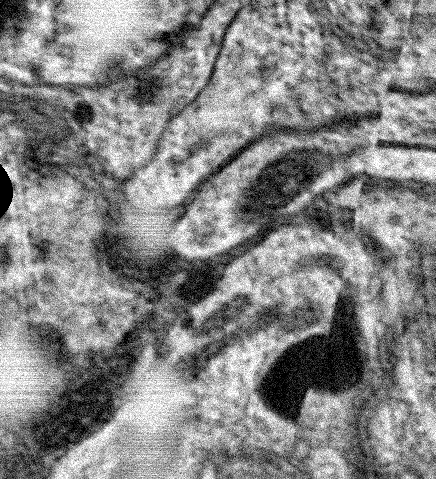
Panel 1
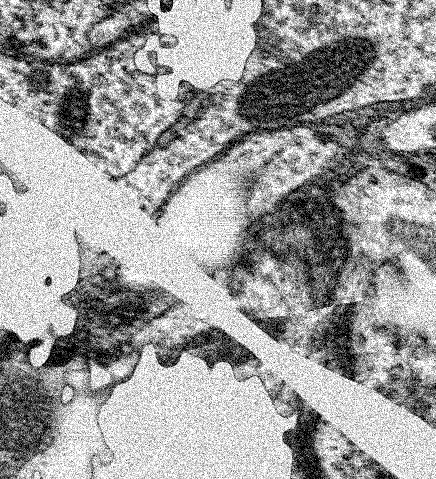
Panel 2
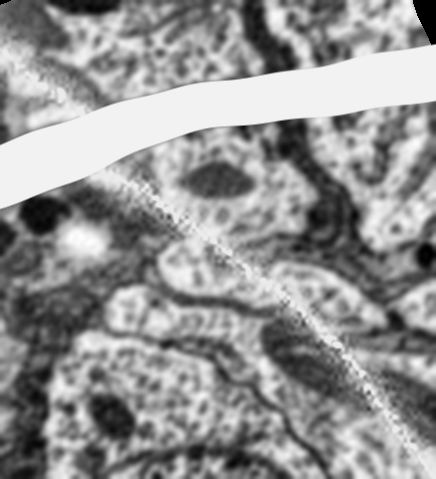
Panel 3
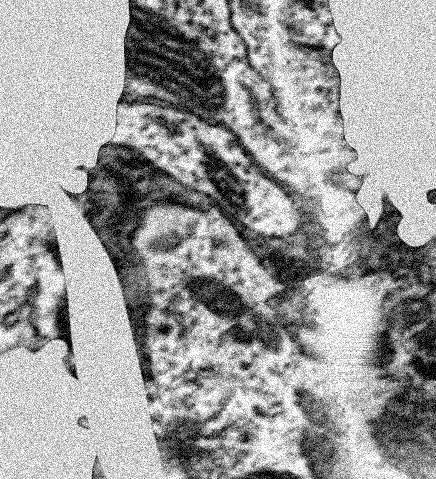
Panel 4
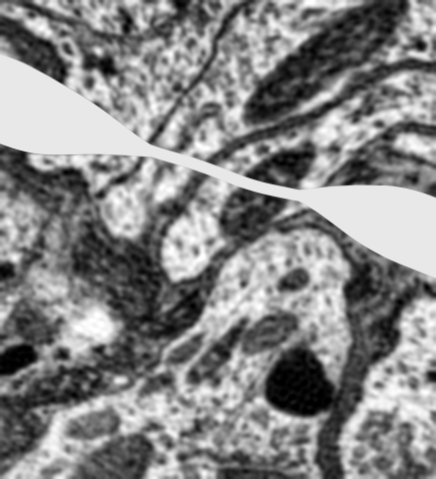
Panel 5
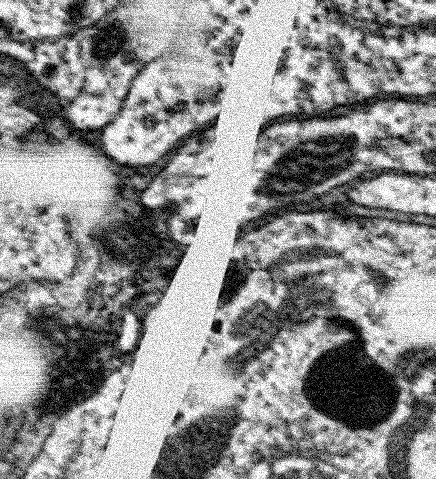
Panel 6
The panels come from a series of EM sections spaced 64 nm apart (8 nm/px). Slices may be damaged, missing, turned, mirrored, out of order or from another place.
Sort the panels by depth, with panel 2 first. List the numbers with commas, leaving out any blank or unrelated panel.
2, 3, 4, 5, 1, 6

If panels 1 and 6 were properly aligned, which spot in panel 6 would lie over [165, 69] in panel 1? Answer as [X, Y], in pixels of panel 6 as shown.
[124, 21]

